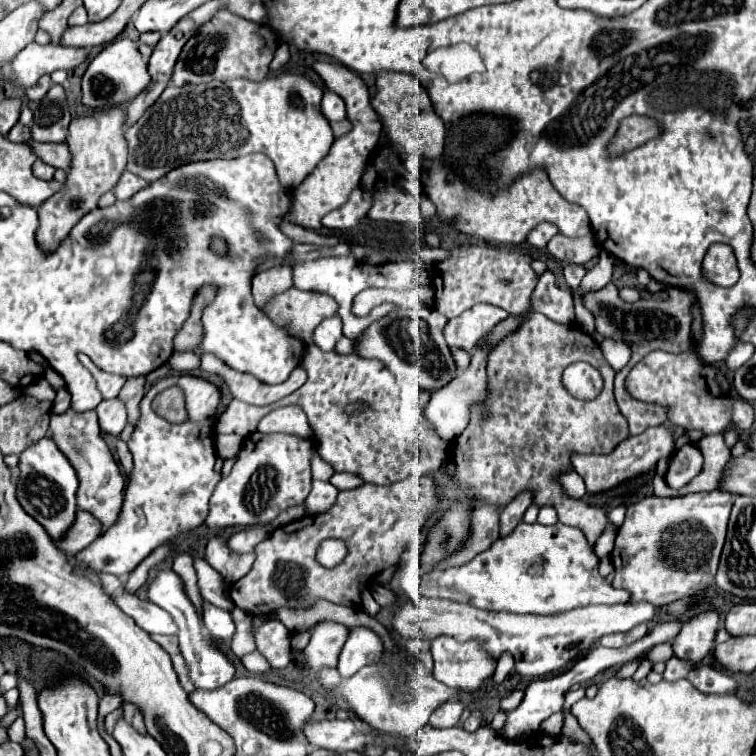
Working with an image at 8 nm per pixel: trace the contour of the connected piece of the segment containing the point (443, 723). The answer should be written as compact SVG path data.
M444 702L440 708L436 708L430 716L430 724L434 728L452 728L458 724L460 714L464 706L460 702Z

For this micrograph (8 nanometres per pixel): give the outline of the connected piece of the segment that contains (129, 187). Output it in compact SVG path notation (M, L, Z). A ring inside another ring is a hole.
M124 172L122 178L118 180L118 184L114 186L114 194L118 200L128 200L132 198L136 192L140 192L142 188L146 188L148 182L140 176L134 176L132 172Z

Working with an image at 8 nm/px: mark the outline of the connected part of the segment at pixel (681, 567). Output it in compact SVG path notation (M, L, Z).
M720 490L676 498L646 496L628 506L612 550L616 568L612 586L628 590L632 594L630 602L650 602L654 606L708 590L714 586L720 564L730 508L732 494Z

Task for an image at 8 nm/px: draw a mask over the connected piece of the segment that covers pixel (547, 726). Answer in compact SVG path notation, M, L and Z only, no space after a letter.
M564 712L552 714L552 718L548 718L548 720L542 722L540 730L542 730L544 734L548 734L548 736L560 736L562 726L564 726Z

